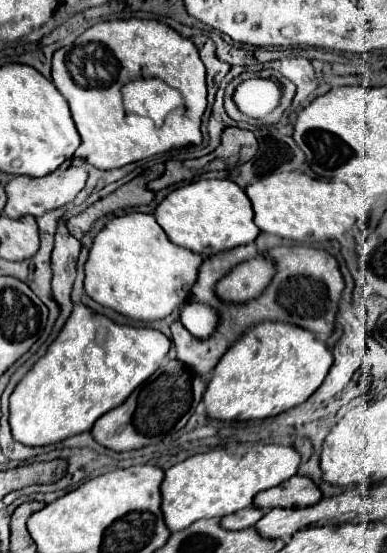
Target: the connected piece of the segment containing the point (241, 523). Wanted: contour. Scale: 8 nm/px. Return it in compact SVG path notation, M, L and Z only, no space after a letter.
M247 506L231 516L221 518L221 524L227 530L245 530L249 526L255 526L259 522L259 518L263 518L263 510L255 508L255 506Z

